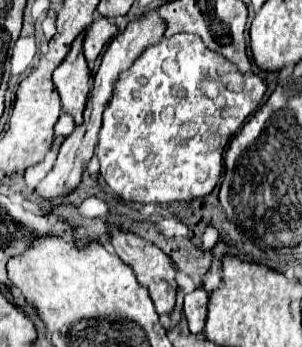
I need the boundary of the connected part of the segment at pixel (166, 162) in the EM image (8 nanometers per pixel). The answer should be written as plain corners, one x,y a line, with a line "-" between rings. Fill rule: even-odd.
178,34
162,38
158,44
146,48
130,72
116,84
114,96
104,112
100,142
96,146
102,178
110,190
126,202
170,204
208,196
224,170
222,156
228,142
256,110
264,90
266,84
260,76
250,72
240,74
224,56
210,52
198,36

